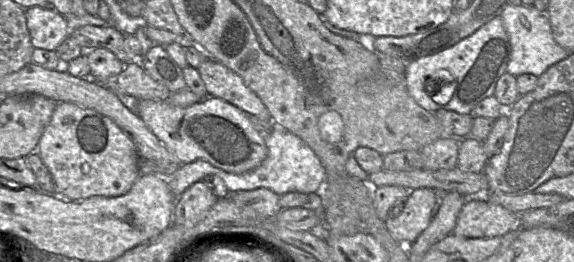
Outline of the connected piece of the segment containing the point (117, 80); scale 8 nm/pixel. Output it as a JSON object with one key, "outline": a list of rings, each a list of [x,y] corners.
{"outline":[[[139,62],[125,65],[119,74],[98,83],[116,95],[130,95],[139,100],[166,101],[172,94],[166,86],[151,78]]]}

